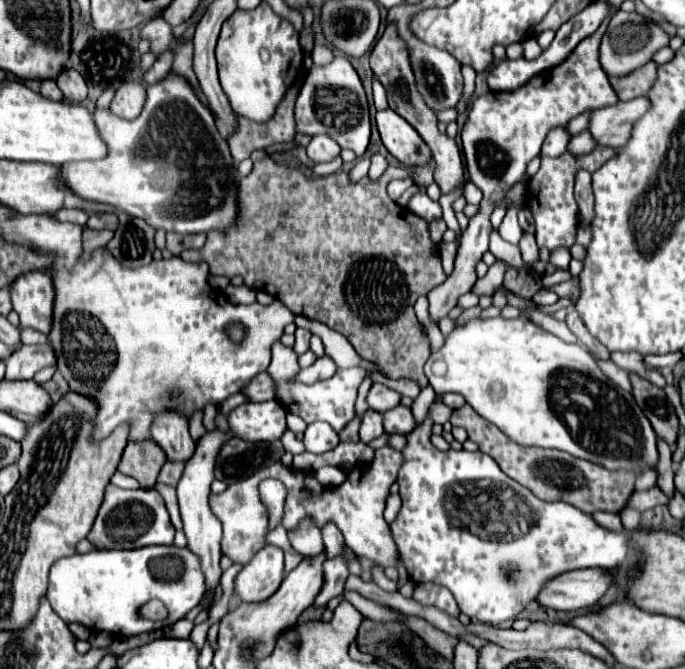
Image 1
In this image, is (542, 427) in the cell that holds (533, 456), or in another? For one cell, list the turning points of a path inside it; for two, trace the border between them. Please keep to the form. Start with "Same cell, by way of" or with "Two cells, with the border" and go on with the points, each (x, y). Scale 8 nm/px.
Two cells, with the border (487, 421), (496, 425), (514, 443), (519, 443), (524, 447), (541, 447), (542, 449), (565, 451), (578, 459), (589, 462)

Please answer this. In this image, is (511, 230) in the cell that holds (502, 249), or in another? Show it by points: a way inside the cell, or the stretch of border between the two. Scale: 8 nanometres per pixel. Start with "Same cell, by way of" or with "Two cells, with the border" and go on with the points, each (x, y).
Two cells, with the border (497, 229), (498, 233), (501, 234), (502, 239), (508, 240), (510, 243), (513, 243), (514, 245), (518, 245)

